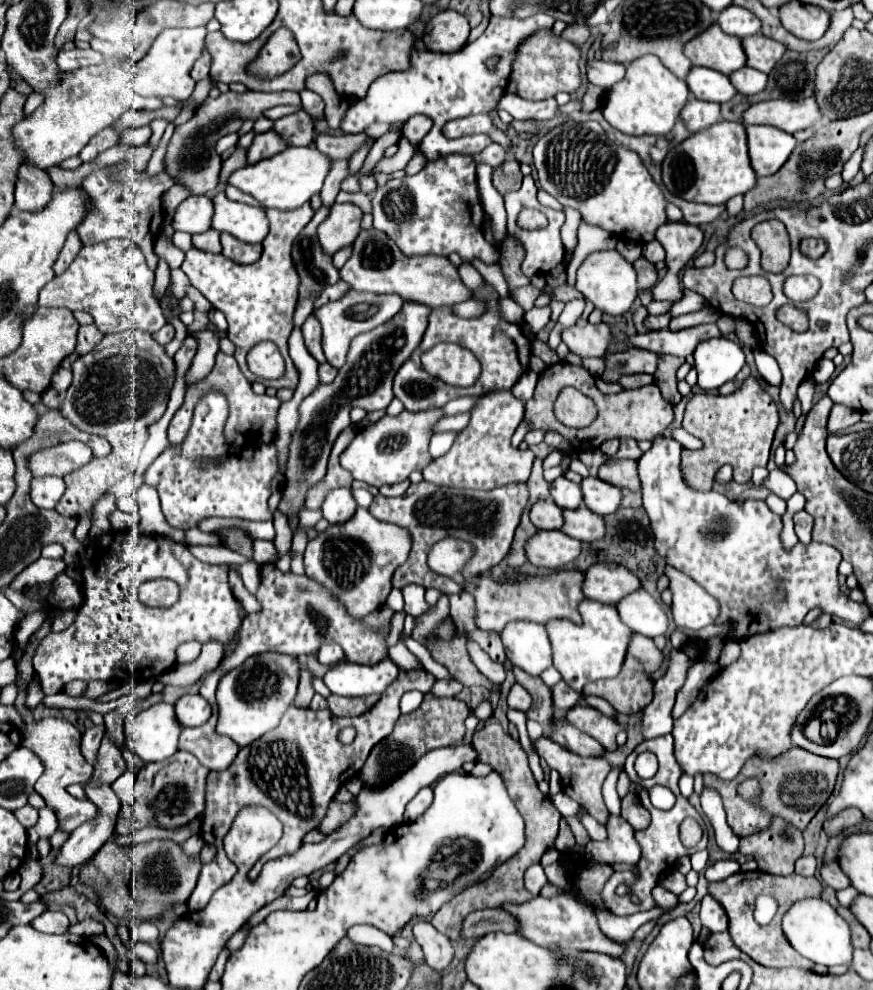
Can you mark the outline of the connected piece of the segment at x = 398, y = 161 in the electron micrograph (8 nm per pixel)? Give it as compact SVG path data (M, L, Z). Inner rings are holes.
M406 138L399 140L400 149L391 158L384 158L384 162L378 164L378 168L374 168L372 174L378 172L378 170L384 170L384 173L391 174L398 170L403 170L406 164L410 161L415 153L415 148Z

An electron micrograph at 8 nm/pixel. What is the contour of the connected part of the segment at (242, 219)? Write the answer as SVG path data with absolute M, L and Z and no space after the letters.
M224 192L214 196L212 228L218 232L228 232L242 242L262 242L270 230L264 206L232 202L224 196Z

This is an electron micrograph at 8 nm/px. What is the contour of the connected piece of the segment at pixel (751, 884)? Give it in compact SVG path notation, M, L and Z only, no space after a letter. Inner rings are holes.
M736 872L726 880L720 882L712 882L708 884L708 894L720 902L720 906L726 910L728 914L728 932L732 936L732 942L738 950L742 950L744 954L748 954L754 962L768 966L768 968L804 968L804 970L812 970L814 962L806 960L804 956L800 956L792 944L788 942L788 938L782 932L782 916L790 910L790 906L796 900L804 900L804 898L820 898L822 896L822 882L818 878L804 878L798 874L790 874L790 876L776 876L776 874L768 874L768 872ZM758 894L770 894L778 900L780 904L780 912L776 914L776 920L770 926L760 926L754 922L752 910L754 910L754 896Z

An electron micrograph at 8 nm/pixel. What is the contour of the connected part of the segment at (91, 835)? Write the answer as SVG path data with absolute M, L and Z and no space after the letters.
M98 782L98 784L88 784L86 786L86 798L96 806L96 816L88 822L84 822L80 828L76 828L70 838L64 842L64 846L60 848L58 856L56 856L56 862L60 866L68 866L68 868L74 868L74 866L80 866L84 864L86 860L90 860L98 850L100 846L110 840L114 836L114 824L116 824L116 818L118 818L118 810L120 810L120 800L116 796L116 792L112 790L112 784L104 784L104 782Z

